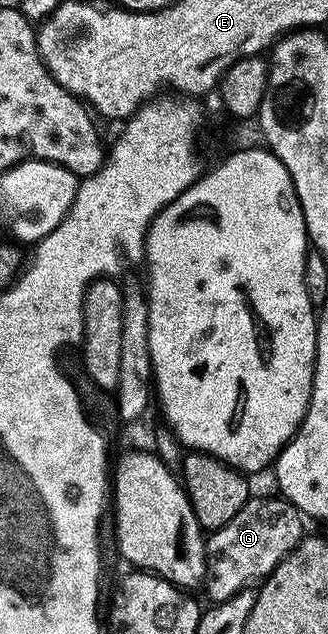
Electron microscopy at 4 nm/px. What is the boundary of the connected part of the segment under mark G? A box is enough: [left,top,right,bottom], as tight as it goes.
[205,496,305,603]

